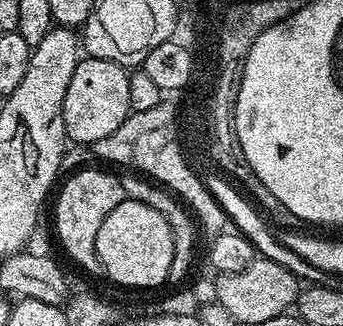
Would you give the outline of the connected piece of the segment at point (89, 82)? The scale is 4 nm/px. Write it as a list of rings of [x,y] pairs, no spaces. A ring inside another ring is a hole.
[[[84,56],[79,66],[73,71],[73,79],[69,79],[69,91],[65,91],[65,107],[63,108],[63,122],[68,138],[72,142],[80,141],[87,147],[94,146],[95,142],[105,139],[105,135],[113,135],[121,123],[131,116],[133,110],[129,103],[129,79],[131,73],[126,68],[112,61]]]

